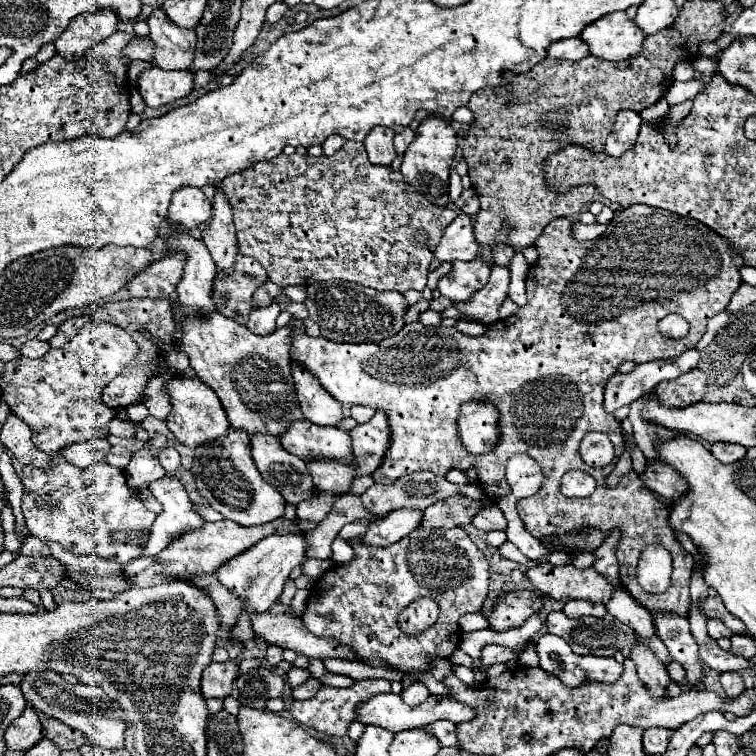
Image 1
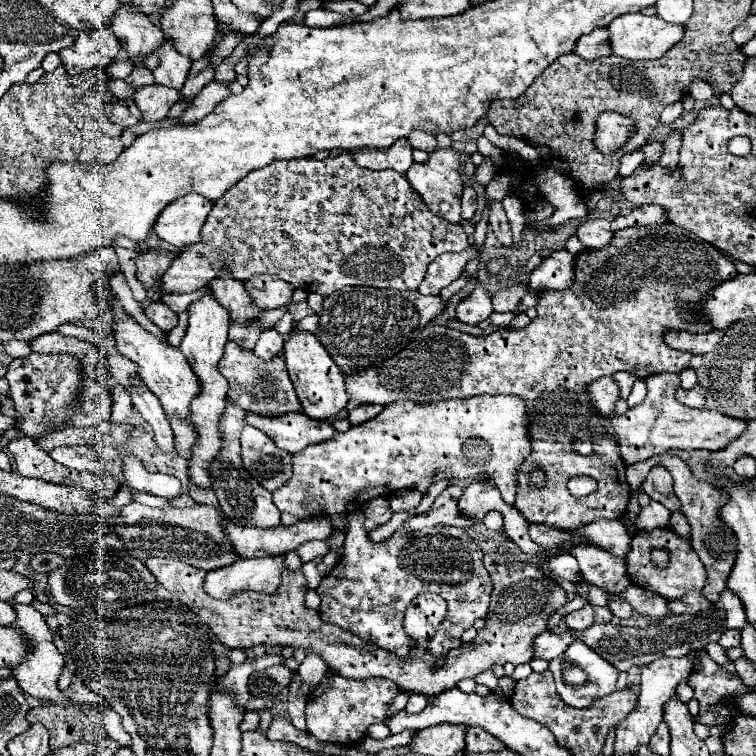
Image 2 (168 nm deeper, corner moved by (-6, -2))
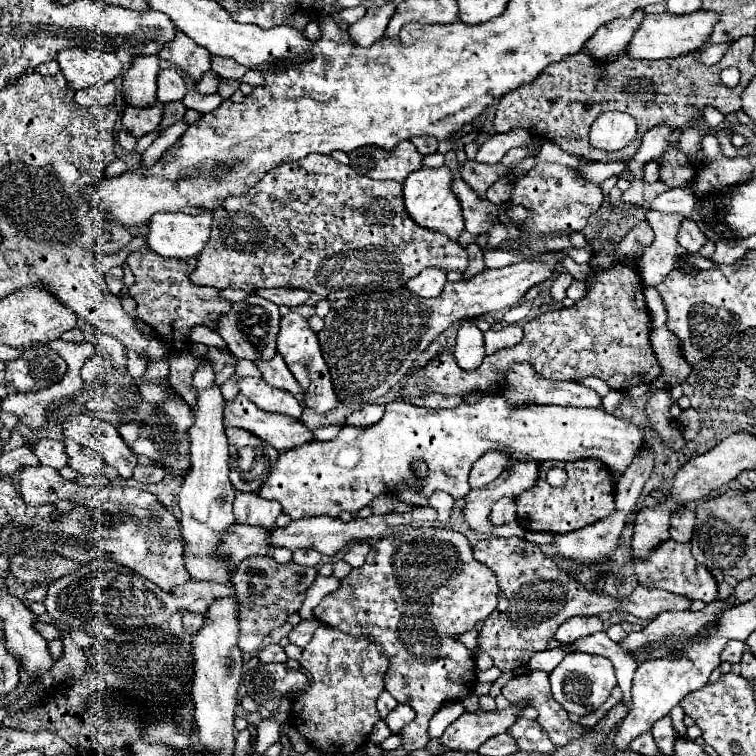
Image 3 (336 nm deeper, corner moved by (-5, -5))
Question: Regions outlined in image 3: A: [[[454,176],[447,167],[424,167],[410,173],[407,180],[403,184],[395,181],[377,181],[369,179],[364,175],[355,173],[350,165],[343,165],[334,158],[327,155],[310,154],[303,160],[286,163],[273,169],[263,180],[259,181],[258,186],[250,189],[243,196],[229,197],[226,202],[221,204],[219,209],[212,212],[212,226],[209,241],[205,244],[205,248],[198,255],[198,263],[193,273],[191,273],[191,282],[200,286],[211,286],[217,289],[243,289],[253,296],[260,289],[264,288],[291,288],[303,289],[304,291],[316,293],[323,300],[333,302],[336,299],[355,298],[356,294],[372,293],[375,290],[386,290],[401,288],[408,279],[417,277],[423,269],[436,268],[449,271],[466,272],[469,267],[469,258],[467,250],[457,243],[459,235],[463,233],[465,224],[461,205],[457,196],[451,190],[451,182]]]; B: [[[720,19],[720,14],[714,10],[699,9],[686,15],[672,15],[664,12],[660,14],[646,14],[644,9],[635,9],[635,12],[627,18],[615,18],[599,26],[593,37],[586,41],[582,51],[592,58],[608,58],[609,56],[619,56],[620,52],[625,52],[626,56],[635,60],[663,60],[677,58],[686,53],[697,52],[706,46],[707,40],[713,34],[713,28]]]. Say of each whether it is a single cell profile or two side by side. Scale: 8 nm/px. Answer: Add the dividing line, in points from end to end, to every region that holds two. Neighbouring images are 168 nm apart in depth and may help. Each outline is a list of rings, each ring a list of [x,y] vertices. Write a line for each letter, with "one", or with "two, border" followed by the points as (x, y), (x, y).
A: two, border (402, 184), (402, 201), (406, 214), (416, 224), (431, 231), (441, 232), (456, 242)
B: two, border (646, 14), (632, 34), (625, 47), (625, 51)

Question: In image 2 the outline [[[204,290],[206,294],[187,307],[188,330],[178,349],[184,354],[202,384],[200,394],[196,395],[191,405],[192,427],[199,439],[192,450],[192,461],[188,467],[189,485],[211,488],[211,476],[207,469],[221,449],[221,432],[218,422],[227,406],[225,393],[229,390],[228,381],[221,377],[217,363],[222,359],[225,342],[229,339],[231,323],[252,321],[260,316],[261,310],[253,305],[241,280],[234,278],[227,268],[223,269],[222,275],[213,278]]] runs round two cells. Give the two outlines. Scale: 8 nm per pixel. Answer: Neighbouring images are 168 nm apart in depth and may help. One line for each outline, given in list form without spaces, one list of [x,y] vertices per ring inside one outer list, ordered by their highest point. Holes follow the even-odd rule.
[[[223,269],[222,275],[213,278],[209,286],[218,302],[228,310],[231,323],[249,322],[260,316],[261,310],[253,305],[244,284],[229,269]]]
[[[207,285],[204,290],[206,290],[206,294],[187,307],[188,330],[186,330],[184,339],[178,349],[180,349],[180,353],[184,354],[202,384],[200,394],[196,395],[196,399],[191,405],[192,427],[198,434],[199,439],[192,450],[192,461],[188,467],[189,485],[211,488],[211,476],[207,469],[212,459],[216,458],[221,449],[221,432],[218,422],[225,406],[227,406],[225,393],[228,393],[229,390],[228,381],[221,377],[217,369],[217,363],[222,359],[225,342],[229,339],[231,320],[228,310],[224,309],[221,302],[218,302],[210,286]]]

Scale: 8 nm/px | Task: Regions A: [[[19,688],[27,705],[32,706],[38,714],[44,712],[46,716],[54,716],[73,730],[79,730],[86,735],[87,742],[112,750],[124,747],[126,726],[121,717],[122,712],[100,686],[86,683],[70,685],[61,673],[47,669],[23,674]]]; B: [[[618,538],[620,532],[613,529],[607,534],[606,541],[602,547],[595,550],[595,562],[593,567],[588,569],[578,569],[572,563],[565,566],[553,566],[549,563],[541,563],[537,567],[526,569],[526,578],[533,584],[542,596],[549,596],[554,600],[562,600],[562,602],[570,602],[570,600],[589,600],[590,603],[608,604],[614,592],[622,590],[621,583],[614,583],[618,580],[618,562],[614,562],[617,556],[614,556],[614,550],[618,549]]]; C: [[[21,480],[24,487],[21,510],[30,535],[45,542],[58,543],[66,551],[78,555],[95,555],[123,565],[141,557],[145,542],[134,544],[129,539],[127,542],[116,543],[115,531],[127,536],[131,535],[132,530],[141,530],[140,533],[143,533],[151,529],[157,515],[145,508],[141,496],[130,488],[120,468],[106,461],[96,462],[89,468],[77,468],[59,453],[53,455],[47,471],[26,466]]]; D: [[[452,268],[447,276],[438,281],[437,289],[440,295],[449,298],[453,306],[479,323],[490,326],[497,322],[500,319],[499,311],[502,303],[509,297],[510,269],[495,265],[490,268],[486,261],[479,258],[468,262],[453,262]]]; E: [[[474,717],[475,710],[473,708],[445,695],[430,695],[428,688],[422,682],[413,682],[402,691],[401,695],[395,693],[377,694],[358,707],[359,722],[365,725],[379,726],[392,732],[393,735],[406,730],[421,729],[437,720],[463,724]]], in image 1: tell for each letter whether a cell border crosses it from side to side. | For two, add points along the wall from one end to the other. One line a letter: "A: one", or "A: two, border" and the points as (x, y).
A: one
B: two, border (593, 567), (603, 575), (613, 583)
C: one
D: two, border (491, 268), (487, 281), (468, 300), (453, 303)
E: two, border (401, 695), (401, 699), (405, 703), (412, 705), (420, 703), (431, 695)

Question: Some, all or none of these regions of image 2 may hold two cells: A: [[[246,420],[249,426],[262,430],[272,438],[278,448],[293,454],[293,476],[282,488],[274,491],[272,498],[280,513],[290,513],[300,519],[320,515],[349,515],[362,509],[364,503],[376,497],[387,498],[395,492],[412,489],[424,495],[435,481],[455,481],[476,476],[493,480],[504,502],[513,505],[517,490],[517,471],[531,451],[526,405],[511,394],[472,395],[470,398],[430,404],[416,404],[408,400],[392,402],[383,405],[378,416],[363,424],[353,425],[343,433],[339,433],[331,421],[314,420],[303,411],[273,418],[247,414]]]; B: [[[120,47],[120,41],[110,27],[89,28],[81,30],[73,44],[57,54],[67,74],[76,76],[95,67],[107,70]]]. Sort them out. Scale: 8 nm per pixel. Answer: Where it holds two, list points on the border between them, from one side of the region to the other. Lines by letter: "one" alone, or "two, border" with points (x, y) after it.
A: two, border (338, 432), (335, 437), (318, 443), (308, 444), (293, 454)
B: one

